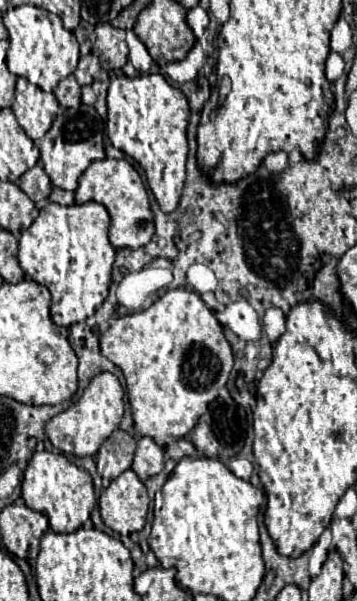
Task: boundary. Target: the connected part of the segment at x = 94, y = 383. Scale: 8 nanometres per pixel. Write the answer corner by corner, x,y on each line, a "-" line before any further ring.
99,373
91,379
83,397
67,411
55,415
47,425
45,433
55,449
73,457
91,457
97,453
101,443
119,427
124,415
124,394
121,383
111,373

